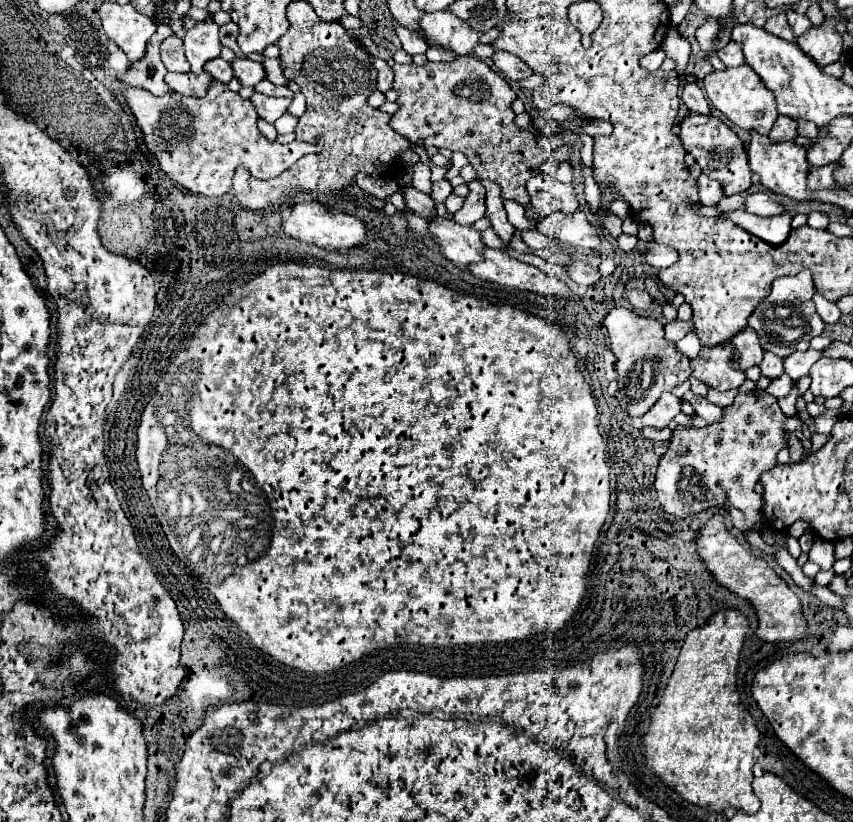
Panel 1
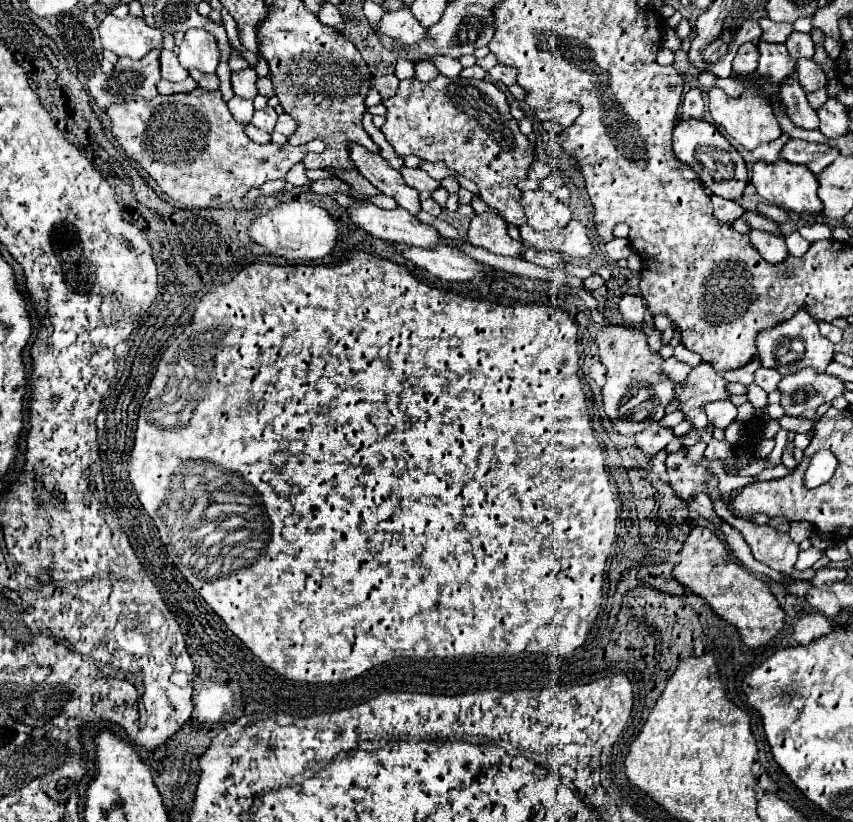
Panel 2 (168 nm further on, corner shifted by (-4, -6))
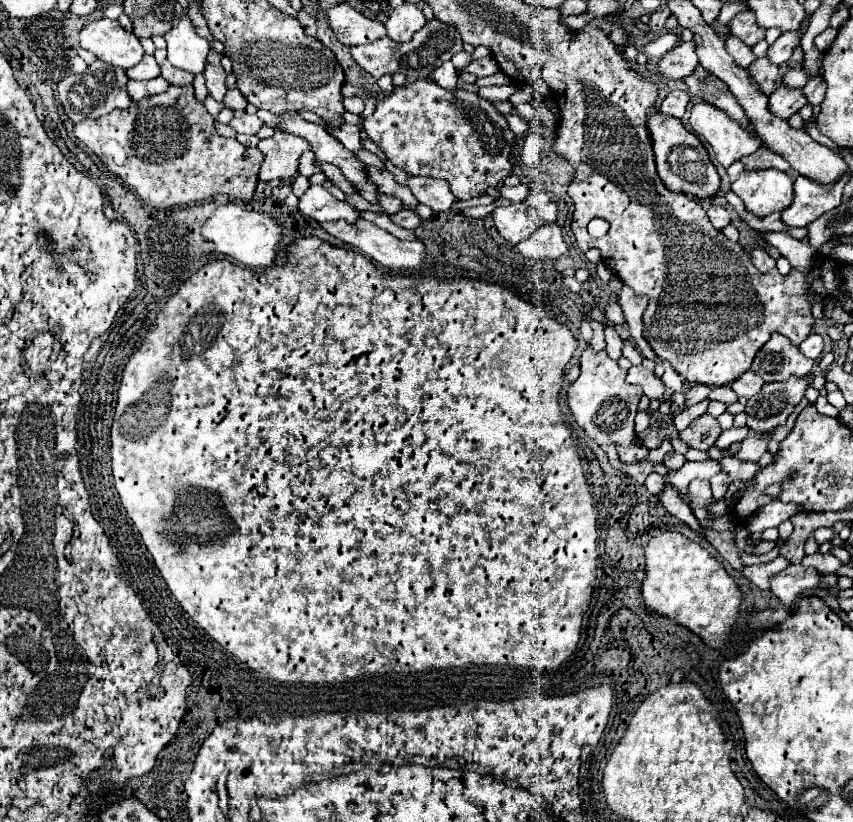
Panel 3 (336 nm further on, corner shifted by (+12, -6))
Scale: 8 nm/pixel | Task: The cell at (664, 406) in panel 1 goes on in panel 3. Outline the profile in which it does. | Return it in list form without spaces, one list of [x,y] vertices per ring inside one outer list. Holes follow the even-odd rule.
[[[632,443],[628,449],[618,447],[616,451],[618,451],[618,457],[620,457],[622,463],[640,463],[640,461],[644,461],[648,457],[648,449],[644,449],[638,443]]]

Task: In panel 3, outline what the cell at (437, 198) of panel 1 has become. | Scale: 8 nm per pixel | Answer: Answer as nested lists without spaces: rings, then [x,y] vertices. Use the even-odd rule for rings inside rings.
[[[402,209],[402,211],[394,213],[394,215],[390,215],[390,219],[392,219],[396,225],[404,227],[404,229],[416,229],[416,227],[420,225],[420,221],[422,221],[422,219],[420,219],[416,213],[412,213],[410,209]]]

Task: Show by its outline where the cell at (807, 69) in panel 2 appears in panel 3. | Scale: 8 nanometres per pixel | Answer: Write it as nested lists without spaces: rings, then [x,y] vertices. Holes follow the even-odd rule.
[[[780,87],[776,89],[770,97],[768,97],[768,107],[770,111],[780,117],[780,119],[788,119],[790,115],[794,115],[802,105],[806,105],[806,97],[802,95],[802,89],[786,89]]]

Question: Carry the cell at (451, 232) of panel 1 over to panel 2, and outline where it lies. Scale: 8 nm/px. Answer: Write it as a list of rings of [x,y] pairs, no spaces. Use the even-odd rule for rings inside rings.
[[[368,201],[348,209],[348,213],[352,223],[356,223],[370,235],[384,241],[406,243],[406,245],[424,247],[424,249],[444,243],[444,237],[436,227],[422,223],[402,207],[394,211],[386,211]]]

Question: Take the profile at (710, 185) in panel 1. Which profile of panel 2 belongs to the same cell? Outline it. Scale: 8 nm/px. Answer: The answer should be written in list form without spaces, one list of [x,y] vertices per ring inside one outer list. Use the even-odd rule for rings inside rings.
[[[712,195],[712,205],[714,205],[714,215],[724,223],[730,223],[744,213],[744,209],[738,201],[728,201],[728,199],[716,197],[716,195]]]

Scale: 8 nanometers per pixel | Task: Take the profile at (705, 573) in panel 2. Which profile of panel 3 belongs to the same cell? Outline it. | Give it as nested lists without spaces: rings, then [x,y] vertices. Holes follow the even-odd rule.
[[[666,531],[666,533],[660,533],[654,539],[650,539],[650,543],[644,549],[644,559],[646,559],[646,565],[644,565],[646,577],[642,581],[640,593],[644,597],[646,611],[650,615],[656,615],[656,617],[666,617],[666,619],[674,621],[676,625],[692,631],[708,647],[722,649],[726,645],[730,633],[732,633],[732,627],[736,625],[738,607],[740,607],[740,601],[742,601],[740,589],[736,587],[734,579],[726,573],[722,563],[716,561],[700,543],[680,535],[676,531]]]

